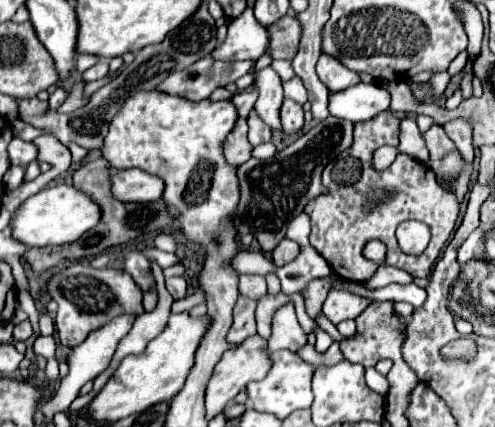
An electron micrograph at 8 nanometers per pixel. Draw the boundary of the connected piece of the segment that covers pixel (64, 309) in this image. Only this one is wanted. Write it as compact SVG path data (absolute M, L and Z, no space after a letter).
M78 263L68 265L52 275L48 281L48 293L52 299L58 301L58 315L56 315L56 333L64 347L74 349L80 345L92 331L100 329L102 325L110 323L114 317L120 315L142 315L142 291L126 273L124 269L106 267L106 269L94 269L90 265Z

